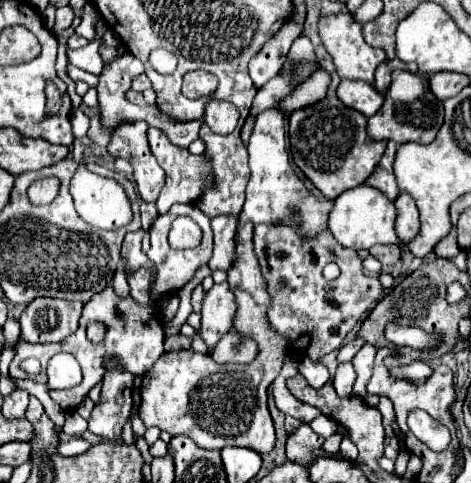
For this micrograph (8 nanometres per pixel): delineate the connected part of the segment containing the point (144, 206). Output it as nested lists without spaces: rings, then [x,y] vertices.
[[[142,202],[140,211],[142,228],[149,230],[151,224],[153,224],[154,220],[159,216],[156,205],[154,203],[147,204],[146,202]]]

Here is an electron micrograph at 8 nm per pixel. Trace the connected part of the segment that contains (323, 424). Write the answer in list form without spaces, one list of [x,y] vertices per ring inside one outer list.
[[[317,416],[313,422],[311,422],[311,428],[317,432],[317,434],[321,434],[321,436],[325,436],[325,438],[329,438],[331,434],[333,434],[333,422],[327,418],[327,416]]]

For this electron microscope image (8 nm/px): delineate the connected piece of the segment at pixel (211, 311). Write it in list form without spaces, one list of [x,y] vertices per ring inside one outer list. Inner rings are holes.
[[[227,282],[215,284],[203,300],[203,320],[199,336],[205,340],[205,344],[213,350],[223,334],[227,334],[233,326],[233,314],[235,314],[235,298]]]

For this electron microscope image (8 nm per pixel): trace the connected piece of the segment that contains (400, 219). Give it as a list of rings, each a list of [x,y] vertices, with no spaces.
[[[403,192],[395,200],[395,208],[397,208],[395,232],[401,242],[409,242],[419,232],[419,212],[415,200]]]

